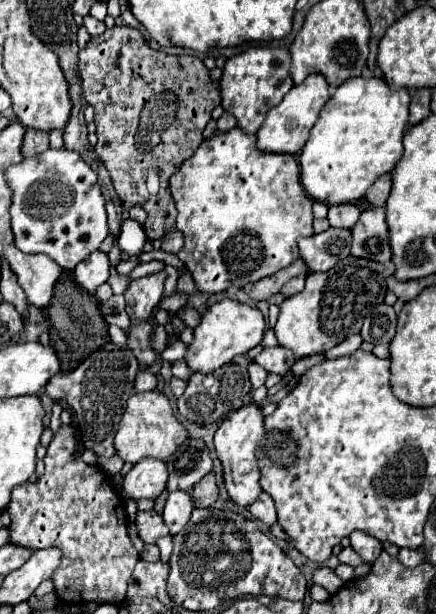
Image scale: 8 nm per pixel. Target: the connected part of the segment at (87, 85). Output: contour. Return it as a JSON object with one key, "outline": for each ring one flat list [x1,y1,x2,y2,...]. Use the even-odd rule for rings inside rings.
{"outline":[[128,25,106,29,104,35,92,37,80,51,78,73,82,79,82,95,94,107,96,117,96,155,110,173,116,195,128,209,142,205,148,213,144,223,148,239,160,239,162,249,178,253,182,235,176,229,176,207,168,189,168,179,202,143,206,123,212,119,212,109,220,103,220,83,210,79,210,71,198,57,192,55,166,55,150,47,138,29]]}

